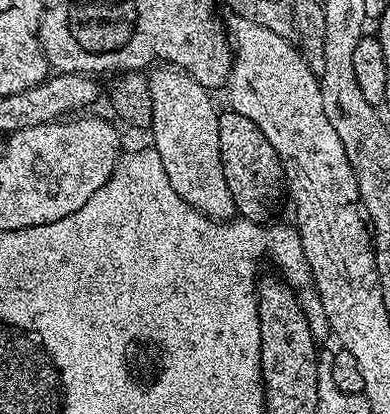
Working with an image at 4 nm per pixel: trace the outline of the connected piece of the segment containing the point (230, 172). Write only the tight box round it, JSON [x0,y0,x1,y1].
[219,110,288,223]

